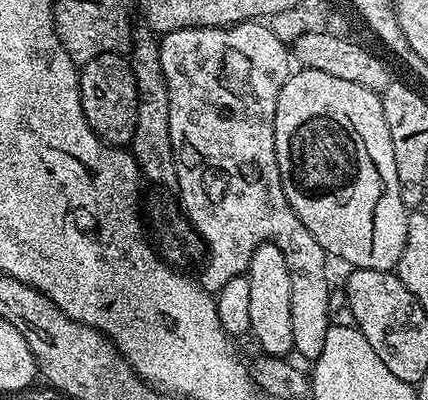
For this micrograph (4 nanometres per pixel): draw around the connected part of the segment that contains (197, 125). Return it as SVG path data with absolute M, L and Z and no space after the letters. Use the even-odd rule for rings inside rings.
M241 21L238 25L230 27L220 27L217 29L178 29L172 33L165 33L159 37L159 50L161 51L161 69L165 71L165 83L169 87L169 139L173 143L173 155L175 156L175 166L177 167L177 183L179 184L179 191L177 194L178 200L183 200L181 204L182 212L185 214L187 221L190 222L191 228L201 236L205 246L205 264L207 266L203 269L203 277L201 276L201 284L205 292L209 294L218 293L221 287L225 287L225 283L229 283L229 279L234 277L242 277L247 272L249 263L253 259L253 251L257 251L259 245L274 243L279 246L279 250L285 255L285 263L289 267L289 275L291 276L291 286L293 287L293 343L295 344L294 352L300 353L301 356L307 360L307 363L314 363L321 355L321 347L325 347L325 335L331 330L331 323L328 314L328 302L330 291L333 288L332 282L327 282L327 261L329 262L328 253L323 250L321 243L317 243L317 239L313 239L313 235L309 235L309 227L305 227L305 223L301 223L301 219L297 219L297 215L293 211L293 207L289 207L289 199L285 199L285 191L281 187L281 171L277 171L277 151L275 150L275 116L277 115L277 95L281 95L281 87L285 87L285 83L291 78L293 72L293 57L289 52L289 45L282 42L270 29L267 23L260 23L259 21Z

